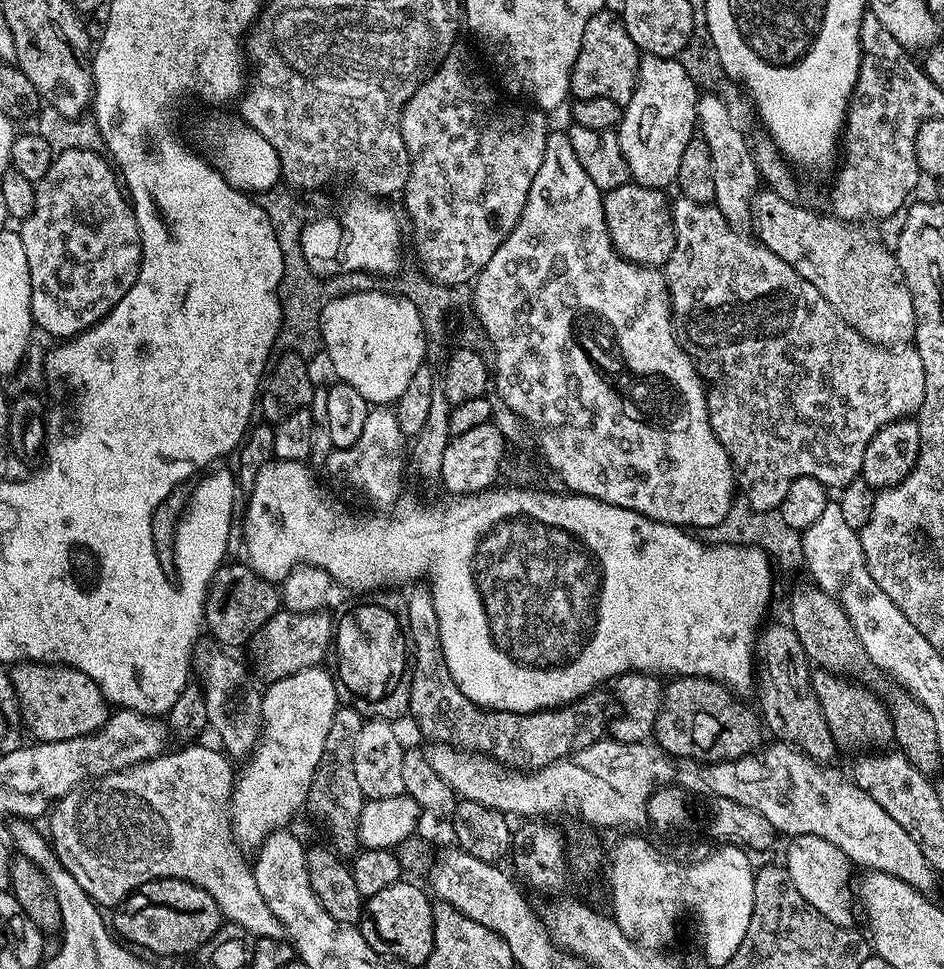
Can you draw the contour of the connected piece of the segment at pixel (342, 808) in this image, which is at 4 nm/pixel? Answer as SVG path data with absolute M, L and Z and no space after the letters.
M354 706L337 707L334 722L326 733L326 743L322 749L322 762L314 774L314 782L308 791L307 807L324 823L328 831L331 847L341 857L351 858L361 847L359 840L359 818L365 804L362 786L354 774L354 745L358 742L358 730L362 730L365 718Z

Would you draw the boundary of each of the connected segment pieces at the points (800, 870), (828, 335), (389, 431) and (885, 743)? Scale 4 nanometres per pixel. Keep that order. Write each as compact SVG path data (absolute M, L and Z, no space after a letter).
M793 836L787 843L786 867L798 894L802 894L802 898L806 898L806 902L810 902L814 910L826 914L830 922L843 928L849 927L853 923L852 900L854 904L854 888L853 885L852 888L848 885L852 880L852 871L854 871L852 861L838 846L834 846L834 842L826 842L826 838Z
M676 198L671 201L670 209L672 211L672 225L674 226L674 250L670 254L670 258L662 266L662 275L664 280L668 284L668 299L672 306L672 326L676 329L676 338L680 341L680 345L684 347L685 352L688 353L688 357L692 359L693 364L696 366L696 371L699 372L701 380L706 385L706 391L708 394L708 413L710 414L710 426L714 430L714 434L718 438L718 442L722 442L724 449L728 451L728 457L732 459L733 469L738 477L738 488L742 493L744 492L743 499L746 501L747 507L751 508L754 512L771 512L779 509L782 498L786 498L786 490L790 486L790 482L794 482L794 478L818 478L818 482L822 482L830 490L839 490L844 488L851 480L857 479L860 476L862 470L862 458L866 454L866 446L870 446L870 438L874 438L874 434L878 434L878 430L882 430L882 426L886 426L890 422L895 420L902 420L905 418L912 418L919 413L921 406L924 405L924 399L926 398L926 370L922 366L922 358L912 346L901 346L886 348L880 347L876 344L870 344L866 338L858 332L858 330L852 328L847 324L837 313L834 308L810 284L806 282L802 275L796 273L787 262L782 258L771 252L766 245L757 242L751 235L743 232L736 232L731 226L730 222L726 222L724 215L716 208L715 203L699 204L693 200L685 200L683 198Z
M373 407L362 426L362 435L354 446L349 448L333 448L328 456L326 471L340 484L361 492L368 500L377 500L380 504L392 504L400 496L400 479L404 476L404 460L406 464L406 438L402 434L402 426L398 426L398 418L391 407Z
M823 670L813 671L812 685L814 694L822 706L822 714L826 714L826 726L830 726L830 734L837 749L888 750L893 747L895 734L891 710L872 688L873 693L847 675Z

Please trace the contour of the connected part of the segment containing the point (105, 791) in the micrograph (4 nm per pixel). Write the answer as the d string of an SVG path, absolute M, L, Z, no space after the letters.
M189 743L187 745L189 748L184 748L181 752L165 751L164 755L156 756L153 760L135 764L133 768L127 768L121 772L97 776L81 784L80 787L70 790L62 799L56 801L47 817L49 820L46 832L50 837L52 849L56 852L56 857L62 862L62 866L66 866L66 870L70 870L74 882L78 882L78 886L82 886L82 890L86 890L86 894L90 894L90 898L95 900L97 905L115 906L121 904L135 888L141 888L142 885L151 880L185 880L202 890L206 890L210 894L210 898L214 898L218 902L220 915L227 923L242 926L242 930L246 930L254 938L285 939L282 922L278 922L278 918L274 918L274 910L270 910L270 906L266 906L266 898L262 898L262 894L258 890L258 882L254 878L252 869L248 862L244 862L244 858L240 854L240 852L242 853L241 845L232 839L230 805L234 787L233 761L219 747L216 747L217 749L207 748L202 743Z

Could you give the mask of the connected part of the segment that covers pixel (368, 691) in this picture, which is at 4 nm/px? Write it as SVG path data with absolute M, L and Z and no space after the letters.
M373 602L352 608L334 624L334 656L336 676L357 699L377 701L401 685L408 668L410 641L402 627L402 620L390 610Z

